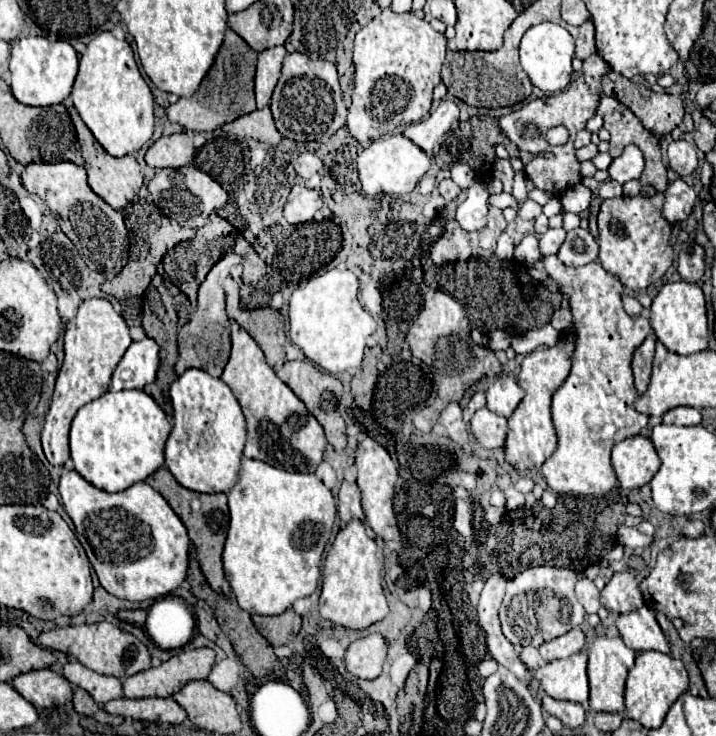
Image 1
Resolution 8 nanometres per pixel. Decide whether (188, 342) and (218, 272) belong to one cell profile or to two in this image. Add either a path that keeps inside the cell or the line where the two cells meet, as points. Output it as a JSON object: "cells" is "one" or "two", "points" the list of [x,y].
{"cells":"one","points":[[214,307]]}

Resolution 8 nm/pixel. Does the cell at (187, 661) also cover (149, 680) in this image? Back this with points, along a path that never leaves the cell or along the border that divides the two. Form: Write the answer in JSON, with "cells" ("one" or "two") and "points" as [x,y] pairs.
{"cells":"one","points":[[169,678]]}

